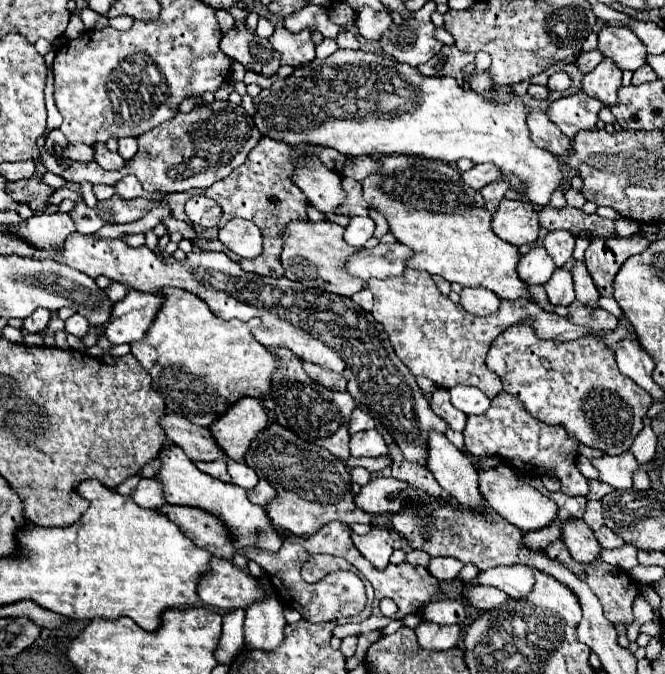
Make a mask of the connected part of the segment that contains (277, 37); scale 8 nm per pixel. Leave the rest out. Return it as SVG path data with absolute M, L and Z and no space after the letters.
M276 24L274 34L269 37L272 48L280 54L280 64L298 66L314 60L316 44L312 42L312 28L304 28L300 32L290 32L282 24Z

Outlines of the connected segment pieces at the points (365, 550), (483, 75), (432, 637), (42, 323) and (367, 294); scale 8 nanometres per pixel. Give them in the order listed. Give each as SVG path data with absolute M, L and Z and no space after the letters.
M372 526L370 532L364 536L352 532L352 542L362 552L362 556L368 558L376 568L382 570L384 566L388 566L390 556L394 552L394 542L386 526Z
M480 72L478 76L474 76L474 78L470 80L470 86L472 86L472 90L476 90L478 94L490 94L494 84L490 82L490 78L488 78L488 72Z
M420 620L420 624L414 628L418 644L426 650L448 650L458 644L460 640L460 628L454 626L442 626L436 622Z
M40 308L40 310L34 310L32 316L24 318L22 328L24 328L26 332L42 332L42 330L46 328L48 320L50 320L50 312L44 310L44 308Z
M368 288L356 292L356 294L352 296L352 300L354 300L358 306L362 306L364 310L372 310L372 292L370 292Z

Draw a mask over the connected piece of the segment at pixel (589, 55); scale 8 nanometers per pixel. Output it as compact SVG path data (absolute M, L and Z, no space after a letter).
M590 50L590 52L582 52L576 60L576 66L582 74L588 74L594 70L596 64L600 64L600 60L604 60L604 54L600 54L598 50Z

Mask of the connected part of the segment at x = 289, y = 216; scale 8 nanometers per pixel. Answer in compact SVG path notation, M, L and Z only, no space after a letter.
M264 136L256 150L252 150L252 154L248 154L246 162L242 166L238 166L228 178L224 178L224 182L216 182L216 186L210 186L210 188L204 188L204 190L190 190L190 192L182 192L182 194L168 194L164 204L168 204L172 208L172 216L178 218L178 220L188 220L188 216L184 214L184 204L188 198L192 196L208 196L212 200L218 202L218 206L222 208L222 218L220 218L220 224L216 228L202 228L202 226L192 226L196 230L196 242L194 246L198 244L200 238L204 240L210 240L210 244L214 244L216 252L222 252L222 242L216 238L216 232L222 228L222 224L226 224L228 220L232 218L246 218L246 220L252 220L260 232L262 232L262 238L264 238L264 248L262 248L262 254L254 260L246 260L246 258L240 258L236 256L234 252L226 250L224 252L228 254L230 260L234 260L236 264L240 264L240 268L246 272L254 272L258 276L272 276L272 278L282 278L284 276L284 270L282 270L282 264L280 264L280 230L292 222L292 220L306 220L306 206L308 206L308 200L304 198L302 190L298 186L292 184L292 180L288 178L288 172L292 172L292 156L296 156L294 150L302 148L296 146L288 146L284 140L274 140L274 138L268 138Z

